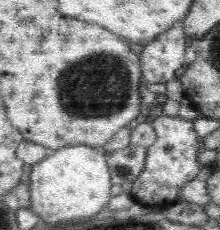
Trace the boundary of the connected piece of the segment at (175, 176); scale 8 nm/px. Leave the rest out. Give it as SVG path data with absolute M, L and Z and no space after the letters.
M161 115L151 124L156 140L147 148L145 167L133 181L131 195L141 204L160 209L177 201L180 187L195 179L203 168L197 162L197 153L203 149L203 142L193 129L193 121L181 116Z

